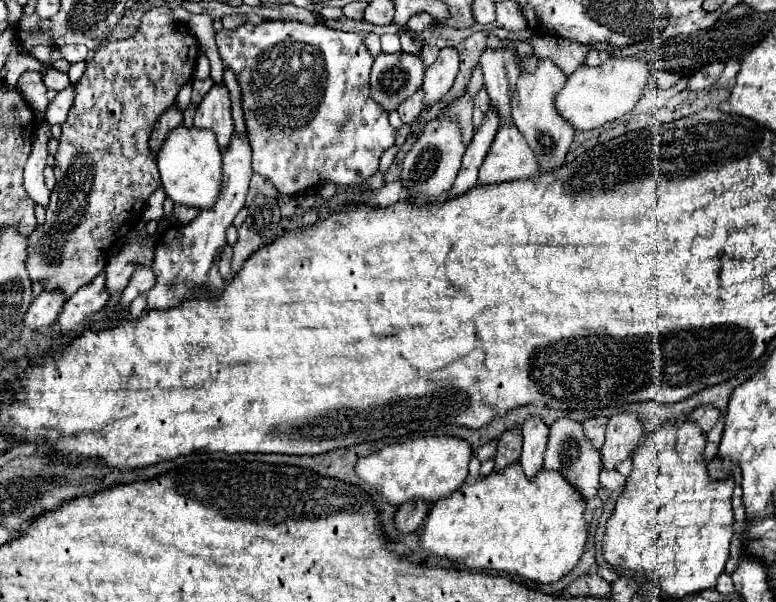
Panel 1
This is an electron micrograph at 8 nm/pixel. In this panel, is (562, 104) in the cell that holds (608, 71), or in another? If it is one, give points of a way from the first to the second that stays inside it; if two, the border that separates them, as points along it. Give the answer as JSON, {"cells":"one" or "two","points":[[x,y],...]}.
{"cells":"one","points":[[587,91]]}

